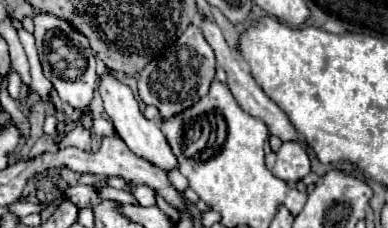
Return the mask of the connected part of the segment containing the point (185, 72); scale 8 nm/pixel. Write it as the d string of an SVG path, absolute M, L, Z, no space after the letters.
M190 24L164 56L148 62L138 74L138 94L144 104L158 106L160 118L174 116L184 108L192 106L200 96L208 92L208 86L214 80L214 66L216 60L210 44L202 36L200 28Z

